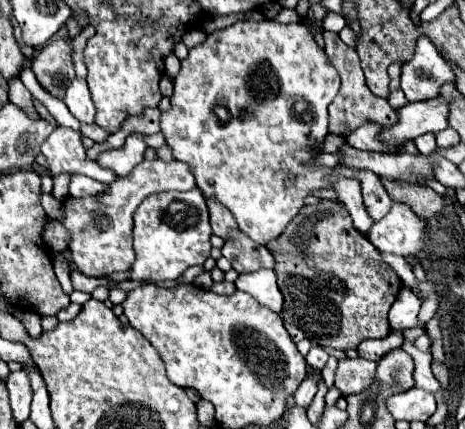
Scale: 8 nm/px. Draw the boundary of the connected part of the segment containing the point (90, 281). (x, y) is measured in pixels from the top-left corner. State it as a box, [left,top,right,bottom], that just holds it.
[71,269,117,295]

